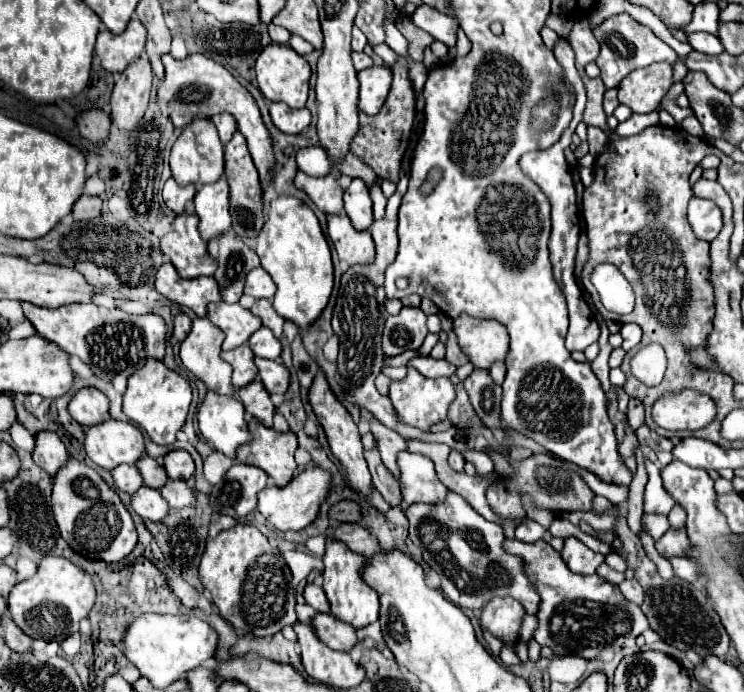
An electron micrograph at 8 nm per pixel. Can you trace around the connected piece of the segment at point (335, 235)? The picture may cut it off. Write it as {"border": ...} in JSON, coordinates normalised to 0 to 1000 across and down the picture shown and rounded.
{"border":[[[438,311],[441,342],[449,351],[457,377],[468,383],[489,383],[503,374],[503,351],[497,334],[478,334],[468,311]]]}

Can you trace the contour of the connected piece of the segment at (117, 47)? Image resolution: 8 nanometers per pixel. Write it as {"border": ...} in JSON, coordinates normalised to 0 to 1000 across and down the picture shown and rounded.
{"border":[[[177,25],[169,45],[161,51],[148,48],[145,42],[132,48],[129,79],[134,82],[134,91],[142,103],[161,105],[177,85],[188,82],[188,77],[194,74],[194,62],[196,62],[196,42],[188,33],[188,27]]]}

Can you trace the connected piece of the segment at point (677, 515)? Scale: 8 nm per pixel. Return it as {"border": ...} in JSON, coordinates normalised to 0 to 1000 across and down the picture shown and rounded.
{"border":[[[906,730],[903,738],[898,741],[898,750],[903,762],[917,762],[922,756],[922,738],[914,730]]]}

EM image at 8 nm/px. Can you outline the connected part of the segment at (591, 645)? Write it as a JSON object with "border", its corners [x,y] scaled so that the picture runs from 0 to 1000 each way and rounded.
{"border":[[[677,779],[677,796],[702,805],[704,825],[726,860],[726,883],[720,886],[723,906],[718,912],[718,923],[726,932],[737,932],[747,947],[782,947],[788,952],[798,952],[833,918],[839,921],[844,912],[849,912],[849,921],[858,921],[871,909],[871,895],[866,892],[863,880],[852,871],[844,871],[831,845],[823,845],[804,831],[769,828],[739,785],[728,779],[718,785]]]}

